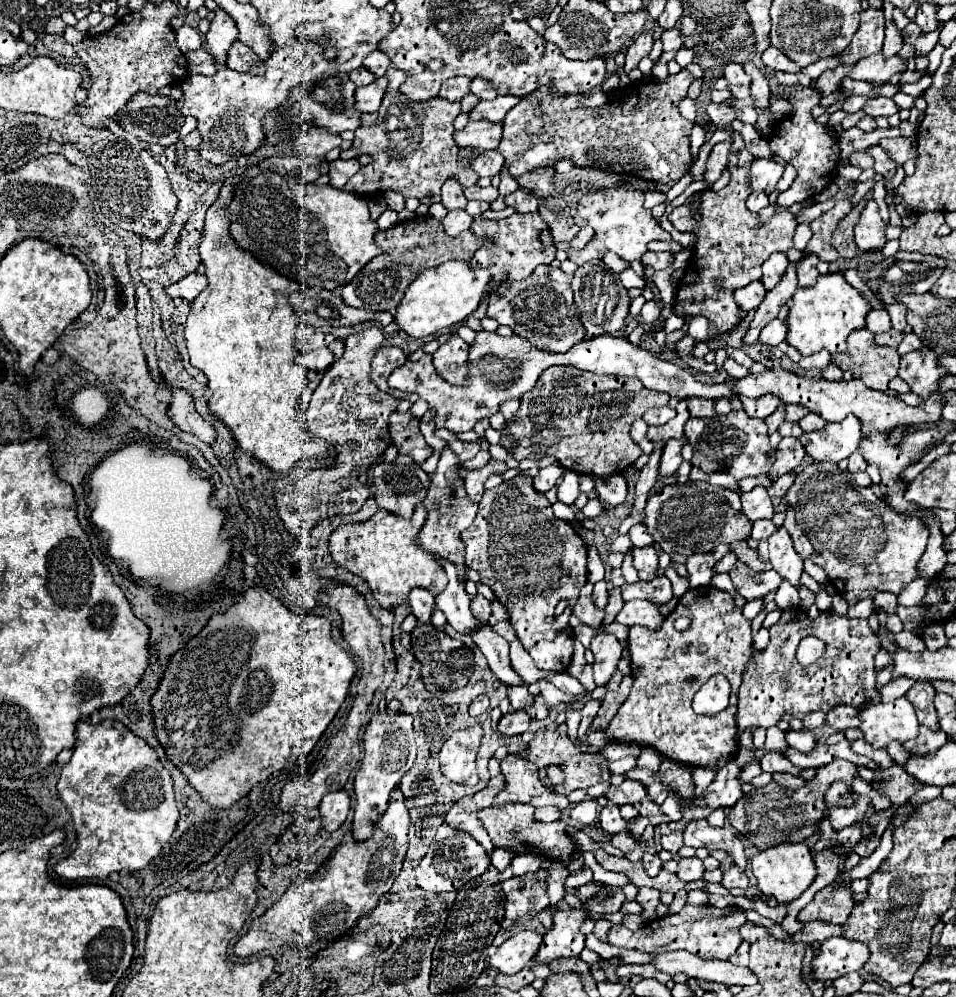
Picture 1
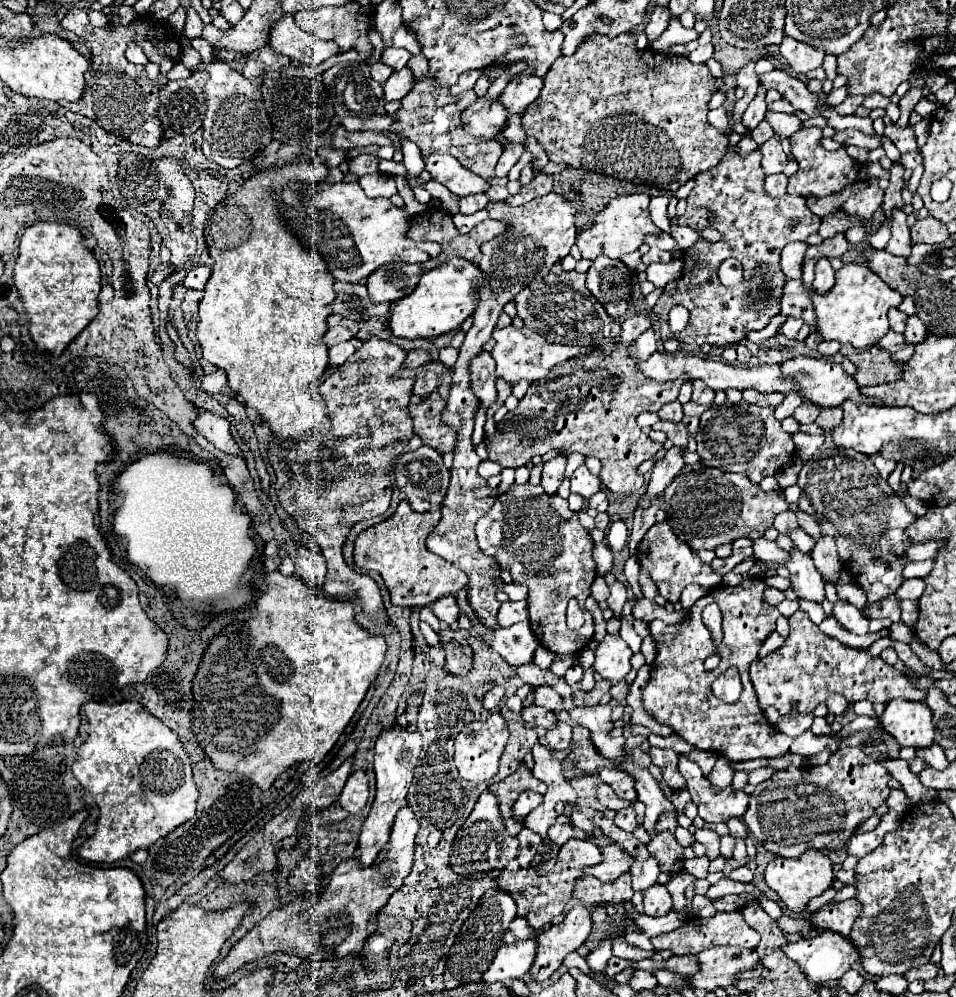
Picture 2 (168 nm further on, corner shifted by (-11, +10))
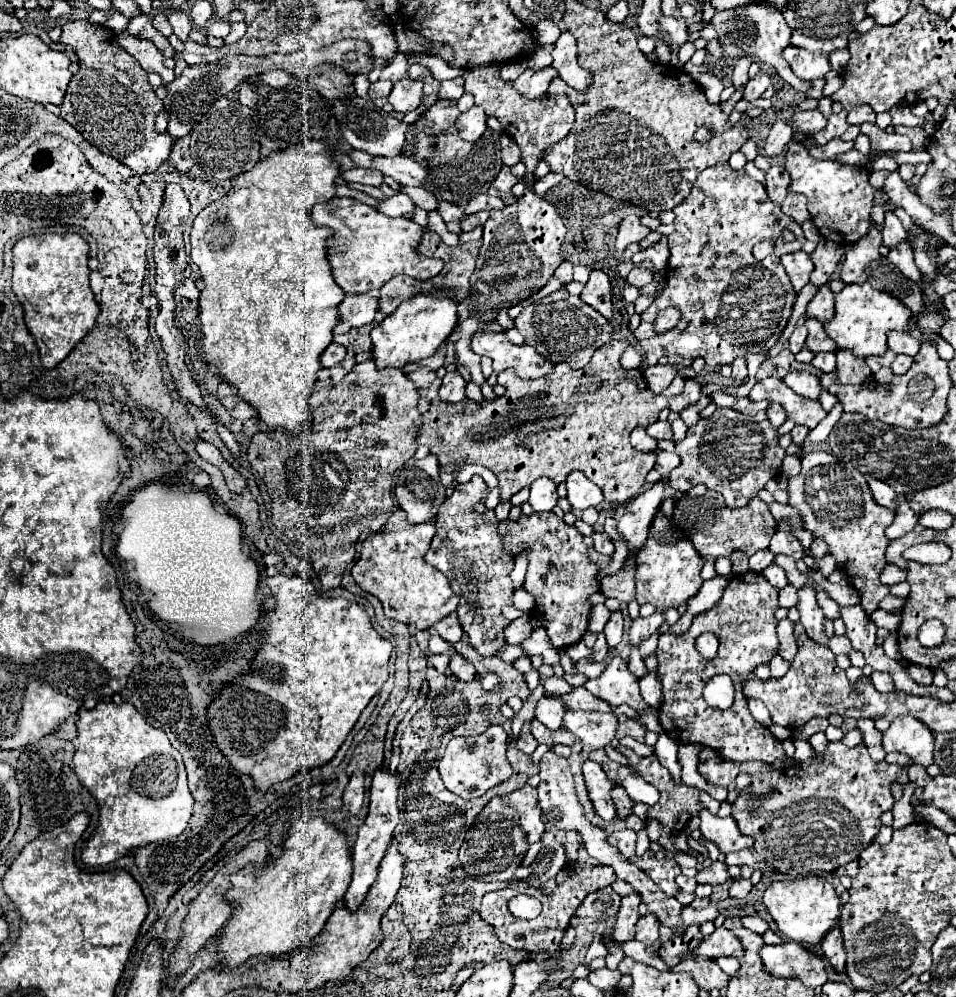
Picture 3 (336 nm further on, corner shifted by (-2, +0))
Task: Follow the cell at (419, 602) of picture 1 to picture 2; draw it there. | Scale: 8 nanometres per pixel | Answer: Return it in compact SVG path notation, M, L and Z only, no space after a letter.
M447 595L447 597L439 597L439 601L435 601L435 605L431 605L431 611L437 615L439 621L443 621L445 625L453 625L459 617L459 607L455 603L455 597L453 595Z

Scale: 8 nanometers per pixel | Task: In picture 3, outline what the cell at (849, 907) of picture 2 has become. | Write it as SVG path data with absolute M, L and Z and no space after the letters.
M832 929L822 943L822 953L828 959L830 967L836 973L844 973L844 965L846 965L846 953L844 953L844 943L842 943L842 933L840 929Z

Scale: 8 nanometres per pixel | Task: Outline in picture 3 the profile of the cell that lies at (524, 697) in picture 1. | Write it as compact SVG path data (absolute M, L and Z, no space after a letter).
M542 697L536 707L536 719L544 723L548 729L556 731L564 725L564 713L566 713L566 703L562 699L548 699Z

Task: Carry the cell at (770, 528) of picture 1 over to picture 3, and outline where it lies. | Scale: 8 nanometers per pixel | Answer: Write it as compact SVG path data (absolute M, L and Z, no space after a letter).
M780 531L772 537L772 541L770 541L770 551L772 551L772 553L788 555L788 557L792 557L792 559L796 559L796 561L800 561L800 559L804 557L804 549L800 547L800 541L798 541L794 535L790 535L790 533L780 533Z

